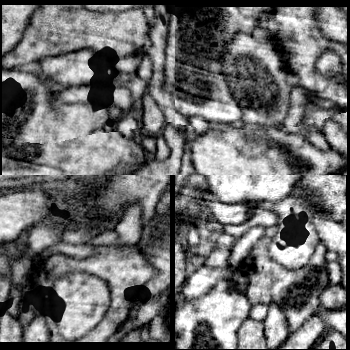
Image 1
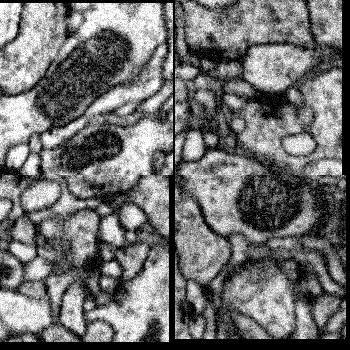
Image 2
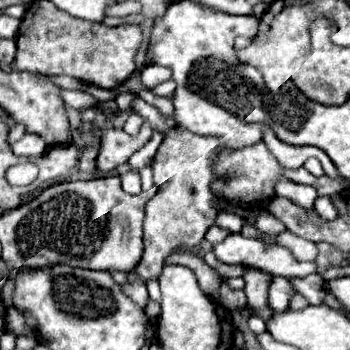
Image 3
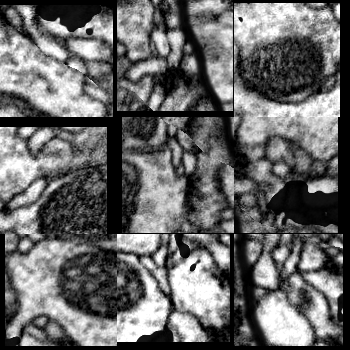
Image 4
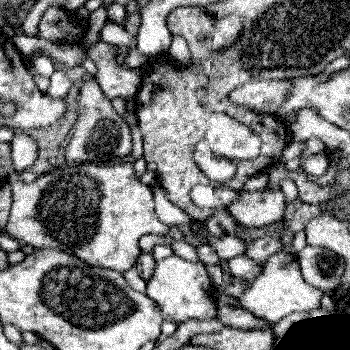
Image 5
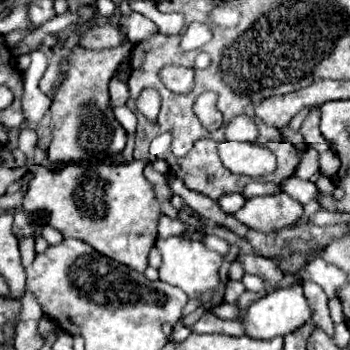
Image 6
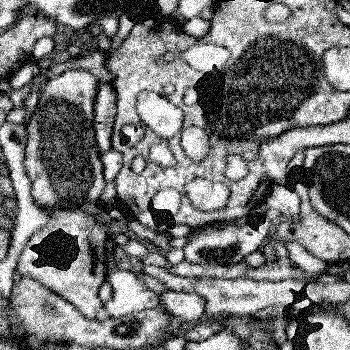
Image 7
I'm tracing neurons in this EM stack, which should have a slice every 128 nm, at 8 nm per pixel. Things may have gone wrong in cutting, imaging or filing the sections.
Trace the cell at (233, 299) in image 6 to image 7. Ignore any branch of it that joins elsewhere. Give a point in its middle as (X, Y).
(175, 346)

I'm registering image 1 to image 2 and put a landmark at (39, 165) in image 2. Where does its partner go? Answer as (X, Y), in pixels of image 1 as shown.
(321, 165)

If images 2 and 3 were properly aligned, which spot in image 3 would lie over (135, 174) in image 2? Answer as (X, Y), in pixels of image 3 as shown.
(212, 182)

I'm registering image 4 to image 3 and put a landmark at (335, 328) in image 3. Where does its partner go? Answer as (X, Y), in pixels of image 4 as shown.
(316, 324)

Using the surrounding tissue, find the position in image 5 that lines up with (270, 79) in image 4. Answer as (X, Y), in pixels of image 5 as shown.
(295, 50)

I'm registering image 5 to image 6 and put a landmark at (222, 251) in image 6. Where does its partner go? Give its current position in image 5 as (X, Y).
(202, 263)

